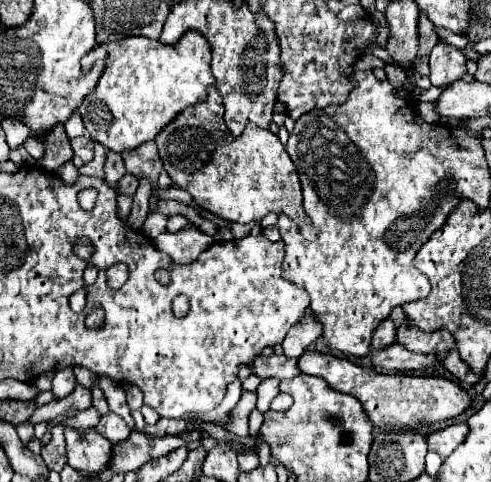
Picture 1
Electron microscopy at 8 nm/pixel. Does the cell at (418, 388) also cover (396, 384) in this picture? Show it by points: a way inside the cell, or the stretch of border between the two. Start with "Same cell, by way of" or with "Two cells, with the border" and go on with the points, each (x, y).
Same cell, by way of (403, 396)

